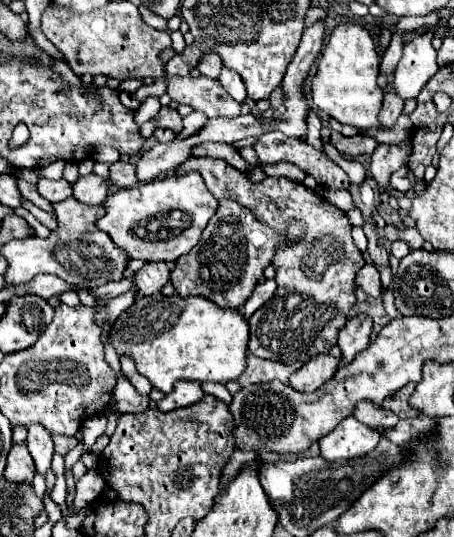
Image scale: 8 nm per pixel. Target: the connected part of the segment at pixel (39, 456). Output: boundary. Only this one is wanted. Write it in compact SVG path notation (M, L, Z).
M32 424L28 428L28 452L34 458L36 464L36 472L46 476L46 472L50 470L52 464L52 456L54 456L54 446L52 446L52 436L38 424Z

